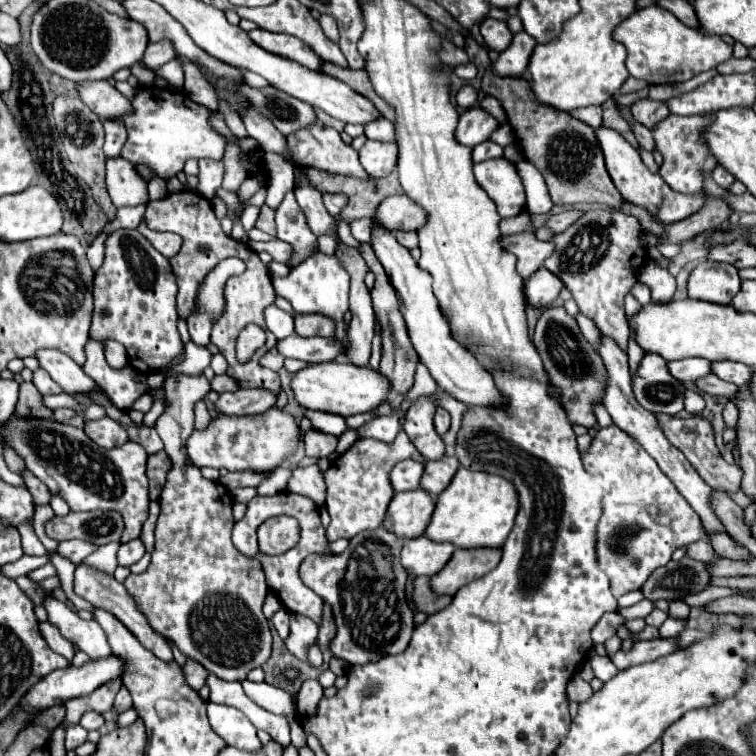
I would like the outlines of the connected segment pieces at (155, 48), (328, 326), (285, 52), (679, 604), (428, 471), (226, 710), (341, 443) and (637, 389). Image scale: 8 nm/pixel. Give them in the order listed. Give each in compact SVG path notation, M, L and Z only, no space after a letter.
M155 42L155 44L149 44L147 50L145 50L145 56L143 56L143 64L151 70L157 70L159 66L167 64L169 60L175 58L175 50L171 48L171 42Z
M305 314L293 316L295 318L295 332L299 336L331 336L335 334L335 320L327 318L325 314Z
M251 30L249 38L259 44L261 48L265 48L267 52L279 54L279 56L287 56L291 60L297 60L299 64L311 68L311 70L319 70L321 58L301 40L287 36L287 34L275 34L269 30Z
M673 600L669 602L669 616L675 620L685 620L689 616L689 606L683 600Z
M445 454L441 460L435 462L425 462L421 488L433 496L441 494L449 486L457 468L459 468L459 460L453 458L453 454Z
M209 702L207 714L213 730L229 746L235 746L239 750L259 750L259 746L263 746L261 740L257 738L255 726L247 722L247 716L241 710L235 710L233 706Z
M348 428L338 440L336 451L339 455L346 452L358 440L358 435L355 429Z
M645 354L633 378L633 394L645 410L675 416L683 410L685 384L671 378L667 360L659 358L659 354Z

